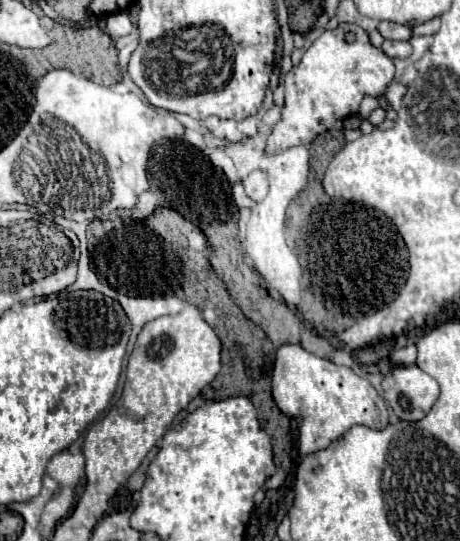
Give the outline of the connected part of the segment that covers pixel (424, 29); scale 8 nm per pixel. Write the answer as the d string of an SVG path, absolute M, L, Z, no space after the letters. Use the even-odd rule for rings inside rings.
M431 18L429 22L423 22L423 24L417 24L413 26L413 34L415 36L421 36L421 34L435 34L441 26L441 20L439 18Z

